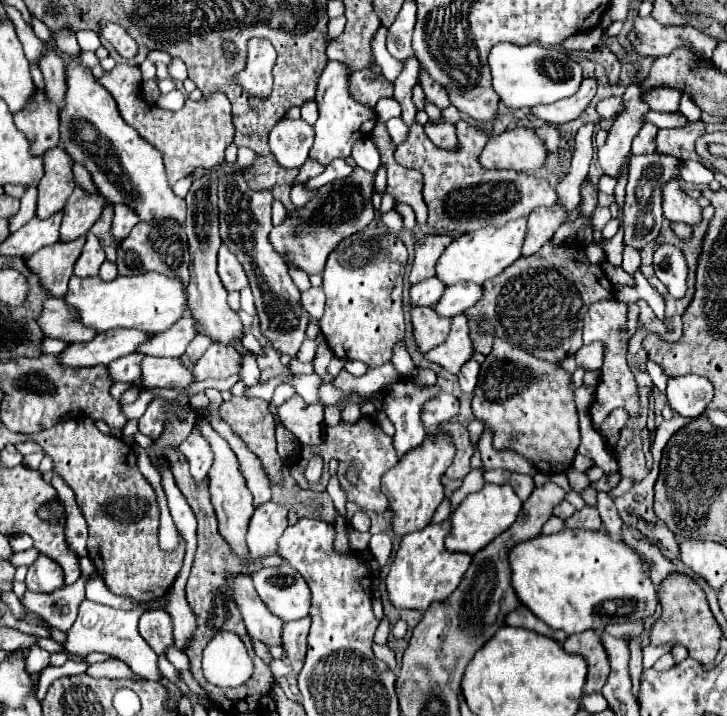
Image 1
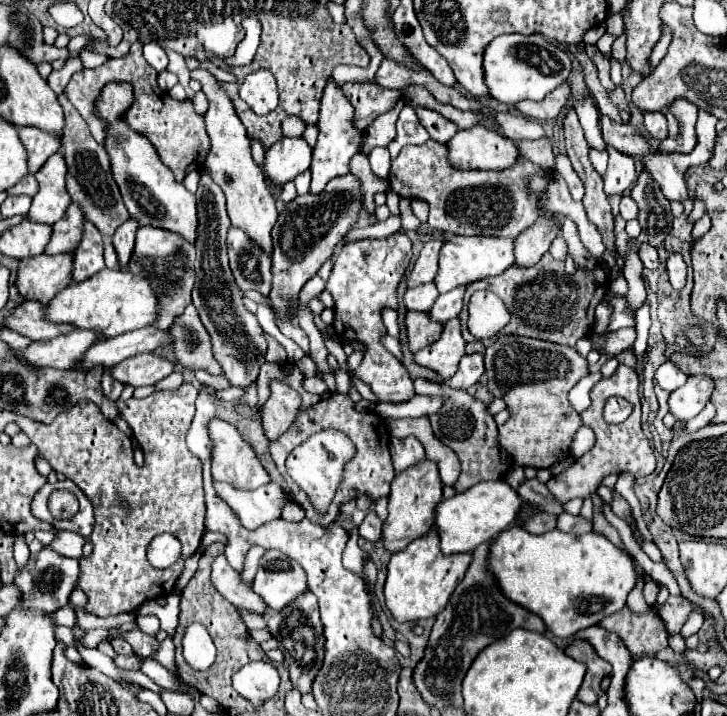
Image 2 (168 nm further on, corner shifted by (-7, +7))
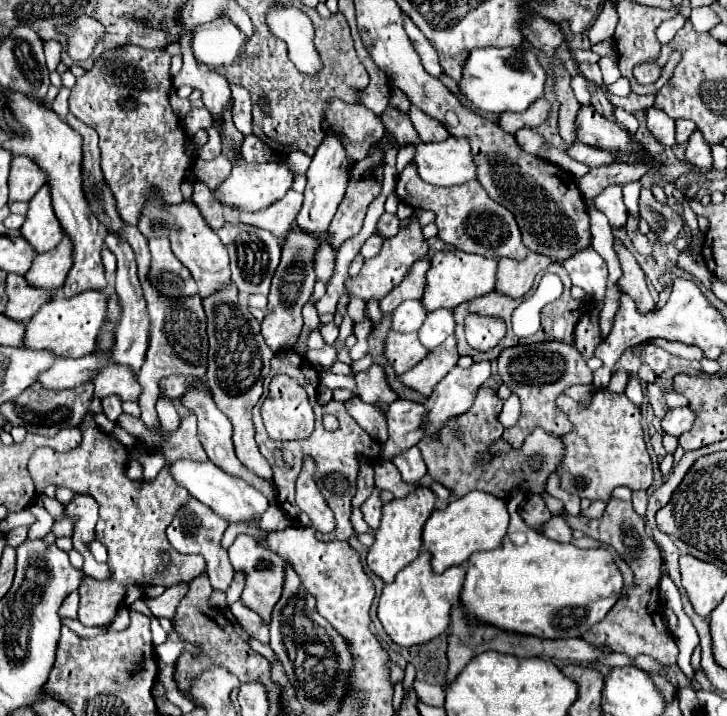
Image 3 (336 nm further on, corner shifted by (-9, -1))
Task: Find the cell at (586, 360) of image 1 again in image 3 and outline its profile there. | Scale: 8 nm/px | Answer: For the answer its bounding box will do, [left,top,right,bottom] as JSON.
[649,338,705,361]

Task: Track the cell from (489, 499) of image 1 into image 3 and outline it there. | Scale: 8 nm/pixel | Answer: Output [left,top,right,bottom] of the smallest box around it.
[422,491,508,573]

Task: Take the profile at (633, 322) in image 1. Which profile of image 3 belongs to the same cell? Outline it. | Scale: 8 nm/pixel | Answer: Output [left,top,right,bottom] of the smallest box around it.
[626,377,644,405]

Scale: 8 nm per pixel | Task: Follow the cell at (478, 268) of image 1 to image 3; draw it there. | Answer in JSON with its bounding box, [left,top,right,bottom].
[420,249,498,313]

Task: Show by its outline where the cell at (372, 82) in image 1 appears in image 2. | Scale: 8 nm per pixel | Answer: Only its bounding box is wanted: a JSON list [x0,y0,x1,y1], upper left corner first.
[342,81,402,129]

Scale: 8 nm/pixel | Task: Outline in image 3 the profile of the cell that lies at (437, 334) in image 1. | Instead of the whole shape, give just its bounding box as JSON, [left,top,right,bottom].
[384,333,428,375]

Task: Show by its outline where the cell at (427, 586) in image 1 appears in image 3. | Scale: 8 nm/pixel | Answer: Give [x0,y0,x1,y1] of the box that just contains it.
[378,551,464,647]

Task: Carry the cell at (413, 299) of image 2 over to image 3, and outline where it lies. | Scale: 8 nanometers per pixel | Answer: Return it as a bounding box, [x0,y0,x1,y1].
[392,301,426,333]

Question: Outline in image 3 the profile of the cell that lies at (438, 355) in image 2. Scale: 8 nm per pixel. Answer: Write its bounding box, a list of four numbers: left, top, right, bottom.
[398,337,458,397]

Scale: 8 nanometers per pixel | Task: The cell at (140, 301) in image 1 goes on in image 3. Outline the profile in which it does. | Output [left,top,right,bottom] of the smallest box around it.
[22,291,108,359]

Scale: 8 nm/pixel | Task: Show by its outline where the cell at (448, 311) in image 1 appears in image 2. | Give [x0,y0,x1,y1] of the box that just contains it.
[430,285,466,323]

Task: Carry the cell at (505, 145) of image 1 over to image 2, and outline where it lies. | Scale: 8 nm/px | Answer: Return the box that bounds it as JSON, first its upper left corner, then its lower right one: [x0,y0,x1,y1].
[448,127,522,171]

